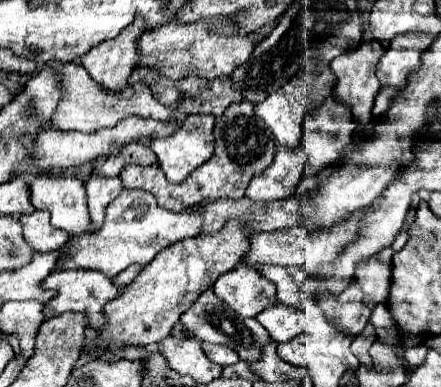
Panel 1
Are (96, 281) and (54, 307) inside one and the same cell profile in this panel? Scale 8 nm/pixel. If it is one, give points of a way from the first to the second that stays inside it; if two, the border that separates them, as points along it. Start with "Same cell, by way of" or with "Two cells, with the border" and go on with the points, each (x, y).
Same cell, by way of (68, 292)

